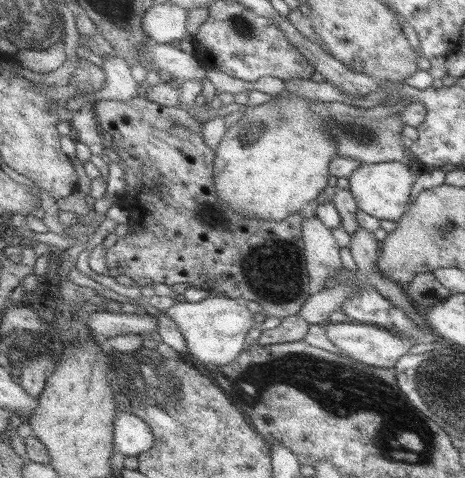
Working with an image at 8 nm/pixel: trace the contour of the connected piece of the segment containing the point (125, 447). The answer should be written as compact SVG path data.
M119 412L116 420L115 443L117 452L126 457L140 456L155 448L156 435L148 422L134 412Z

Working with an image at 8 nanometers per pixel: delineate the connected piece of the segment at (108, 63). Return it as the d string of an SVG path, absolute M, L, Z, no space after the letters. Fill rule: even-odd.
M119 55L104 56L104 69L107 70L107 85L95 92L100 100L121 100L132 102L140 96L142 83L132 76L132 64L129 59Z

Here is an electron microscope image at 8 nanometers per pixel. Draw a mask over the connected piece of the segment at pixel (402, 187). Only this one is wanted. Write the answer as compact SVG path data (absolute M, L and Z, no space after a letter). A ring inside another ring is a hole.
M402 161L363 165L350 178L350 190L352 194L356 195L361 210L380 218L380 220L398 222L404 218L412 206L410 203L412 190L414 190L414 184L420 178L419 175L417 169L403 164Z

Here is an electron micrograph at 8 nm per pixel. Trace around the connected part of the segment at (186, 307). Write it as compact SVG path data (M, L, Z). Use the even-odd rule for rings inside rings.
M212 296L198 302L180 299L167 310L169 315L180 325L189 344L189 354L194 362L218 366L231 365L250 347L248 334L256 328L256 316L248 308L246 300L225 296Z

